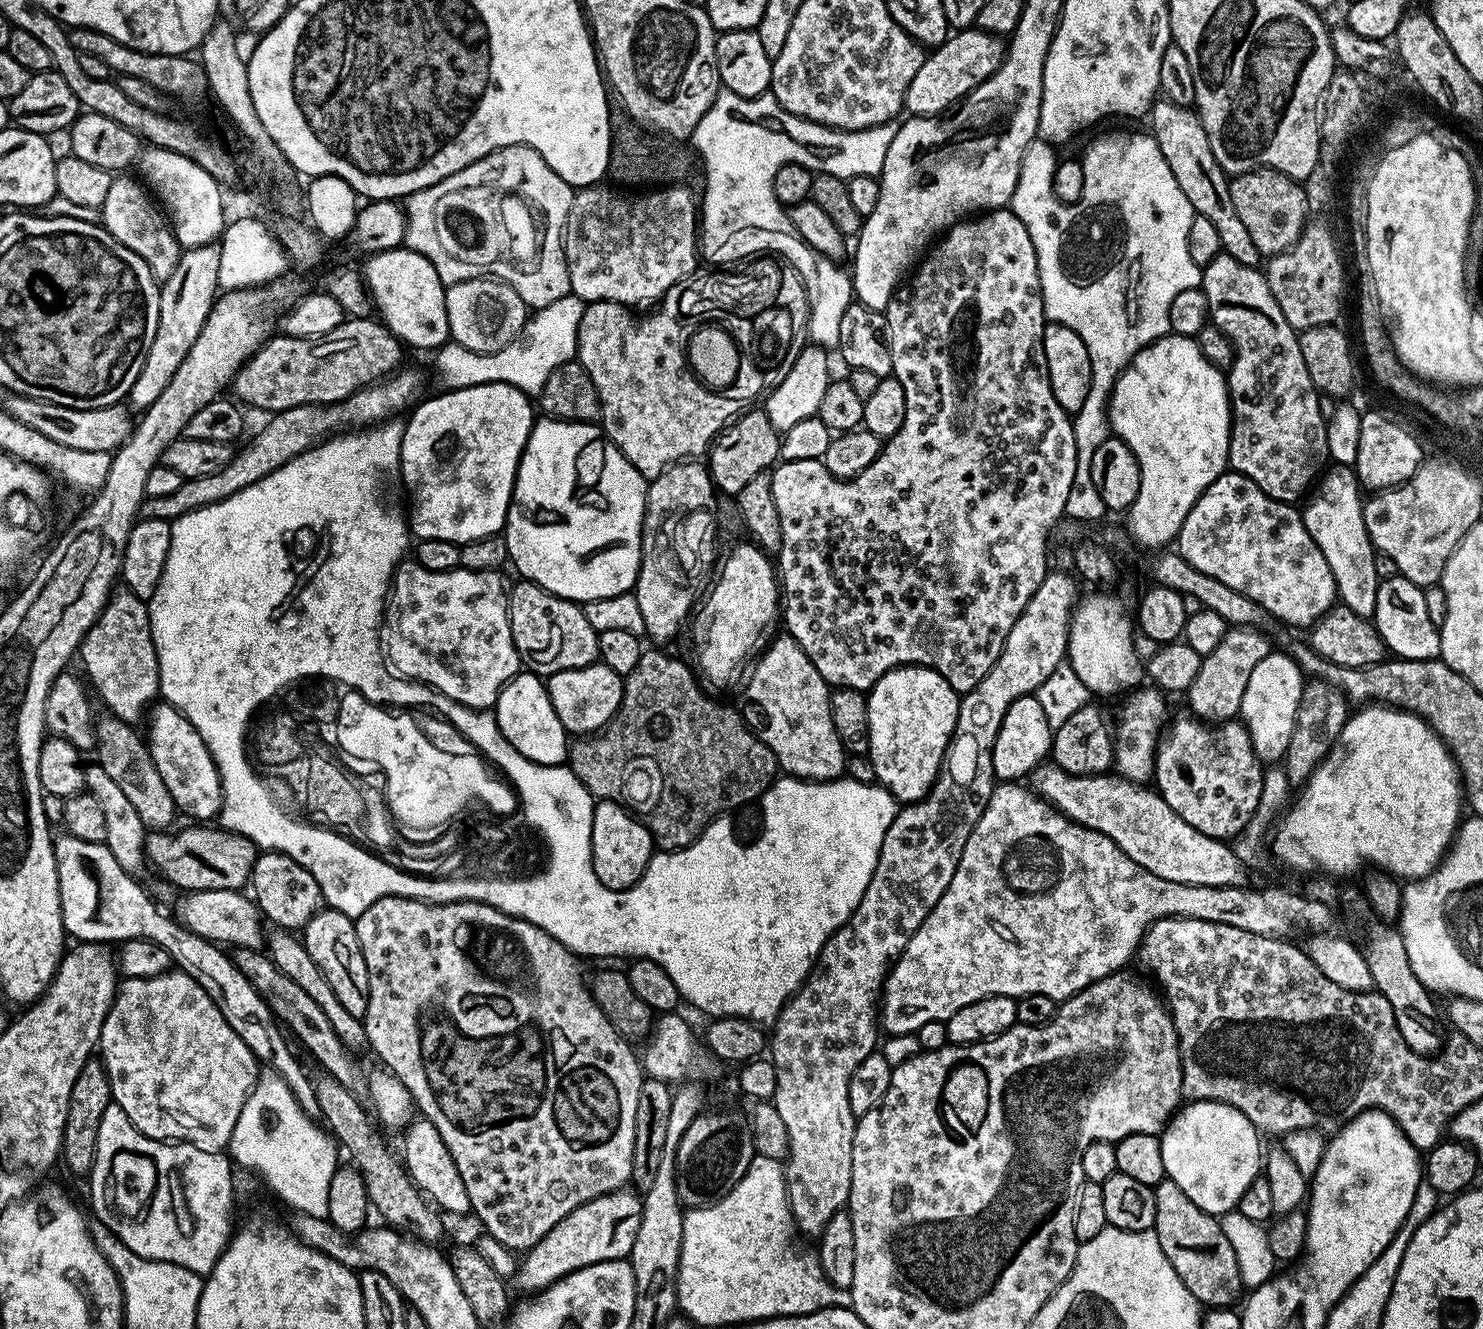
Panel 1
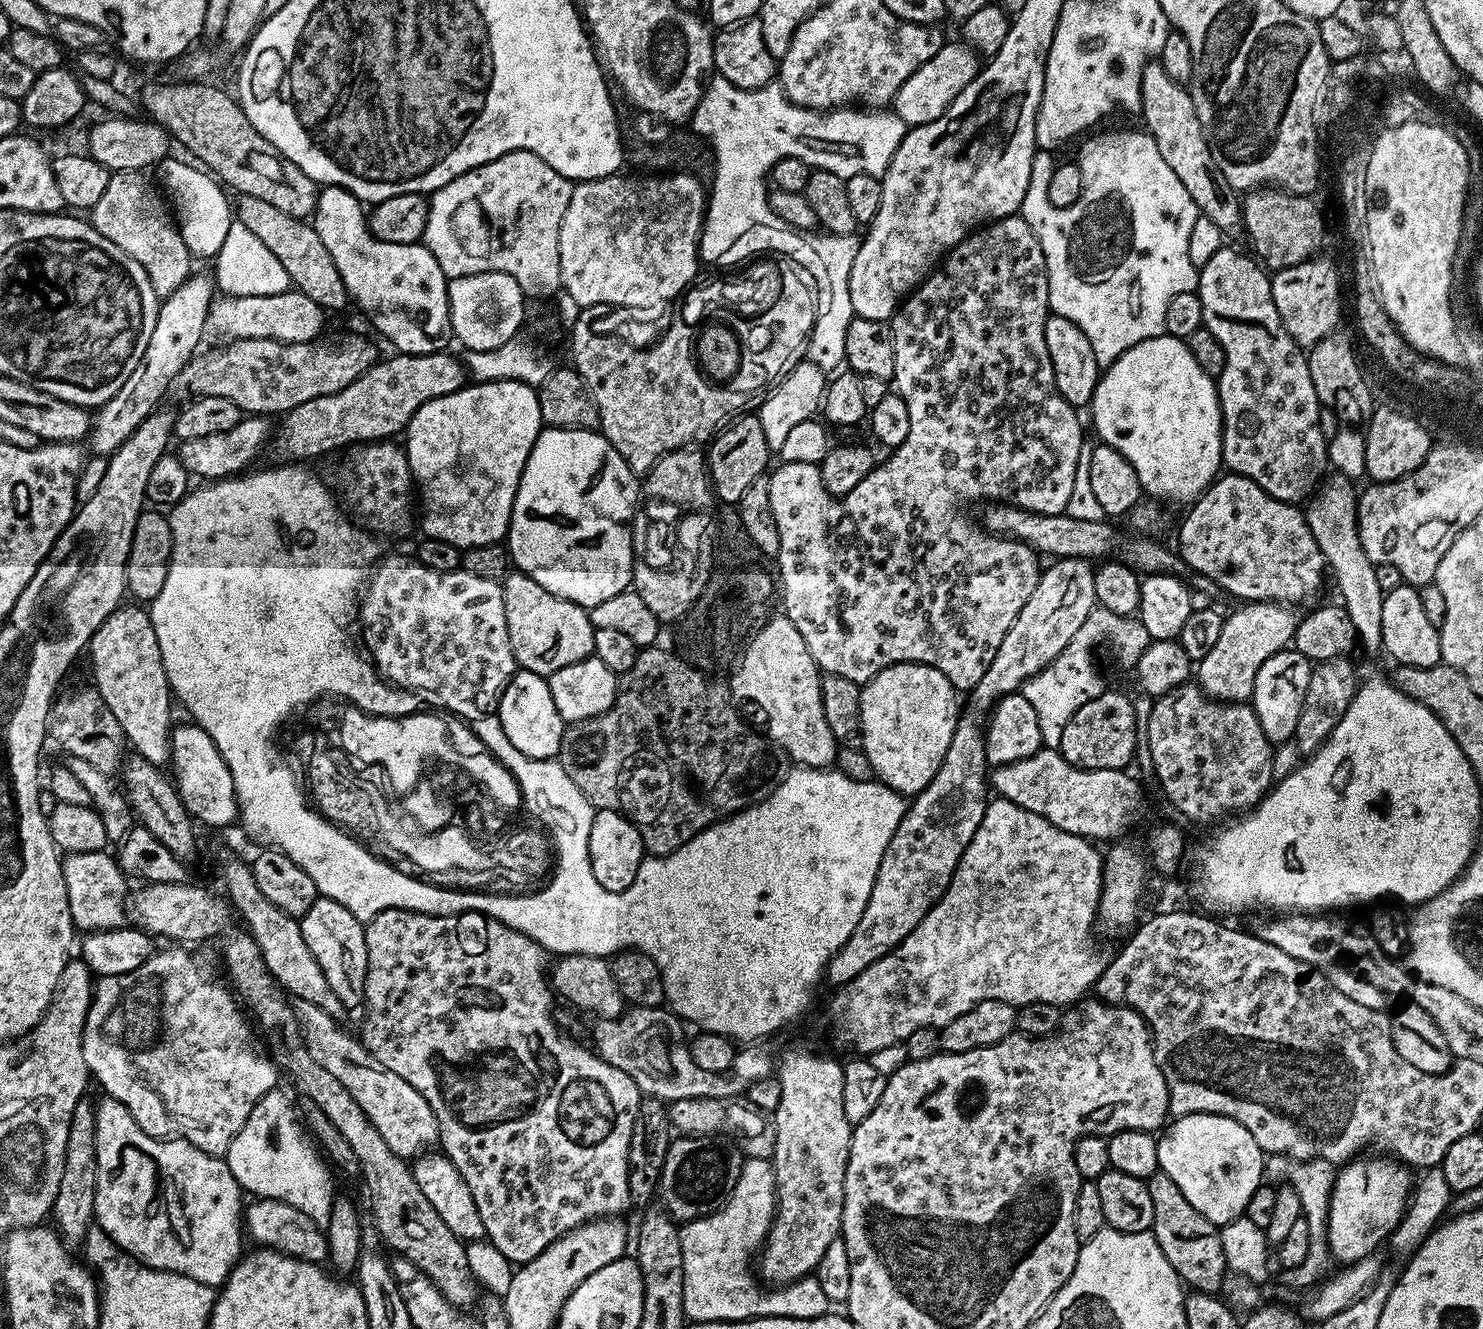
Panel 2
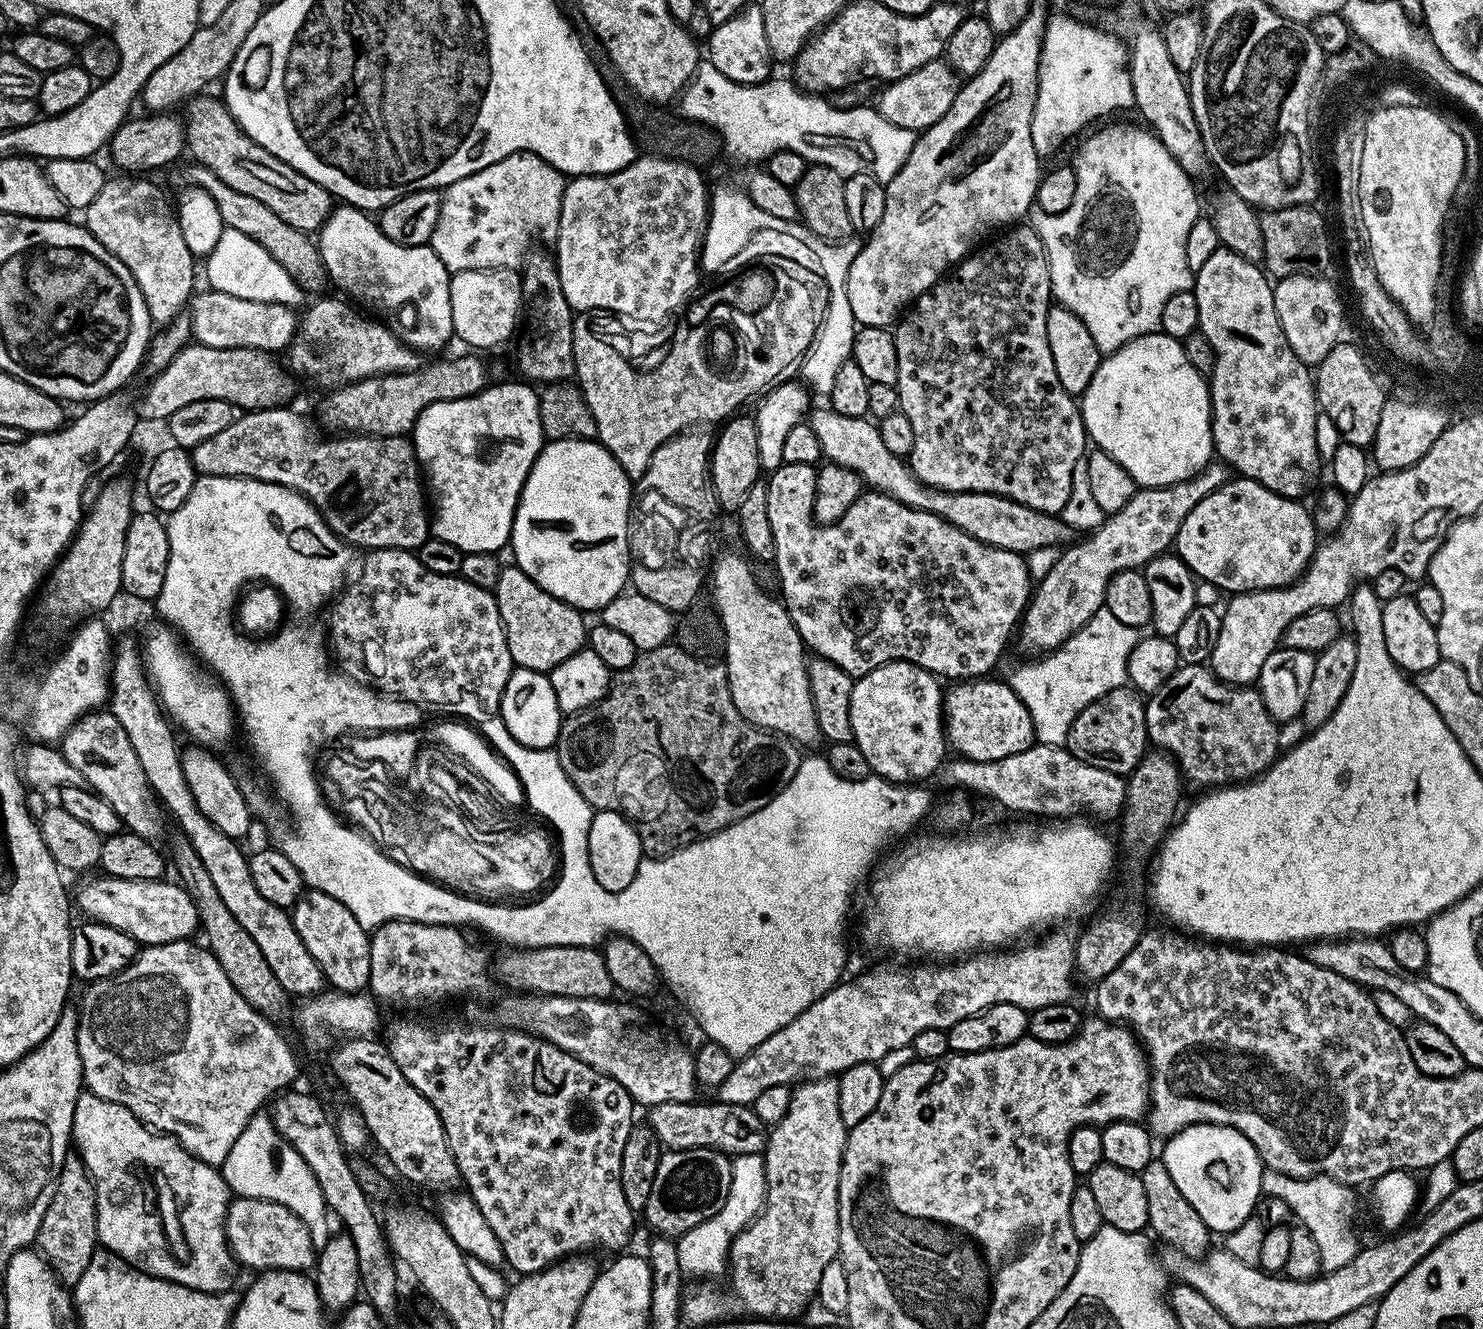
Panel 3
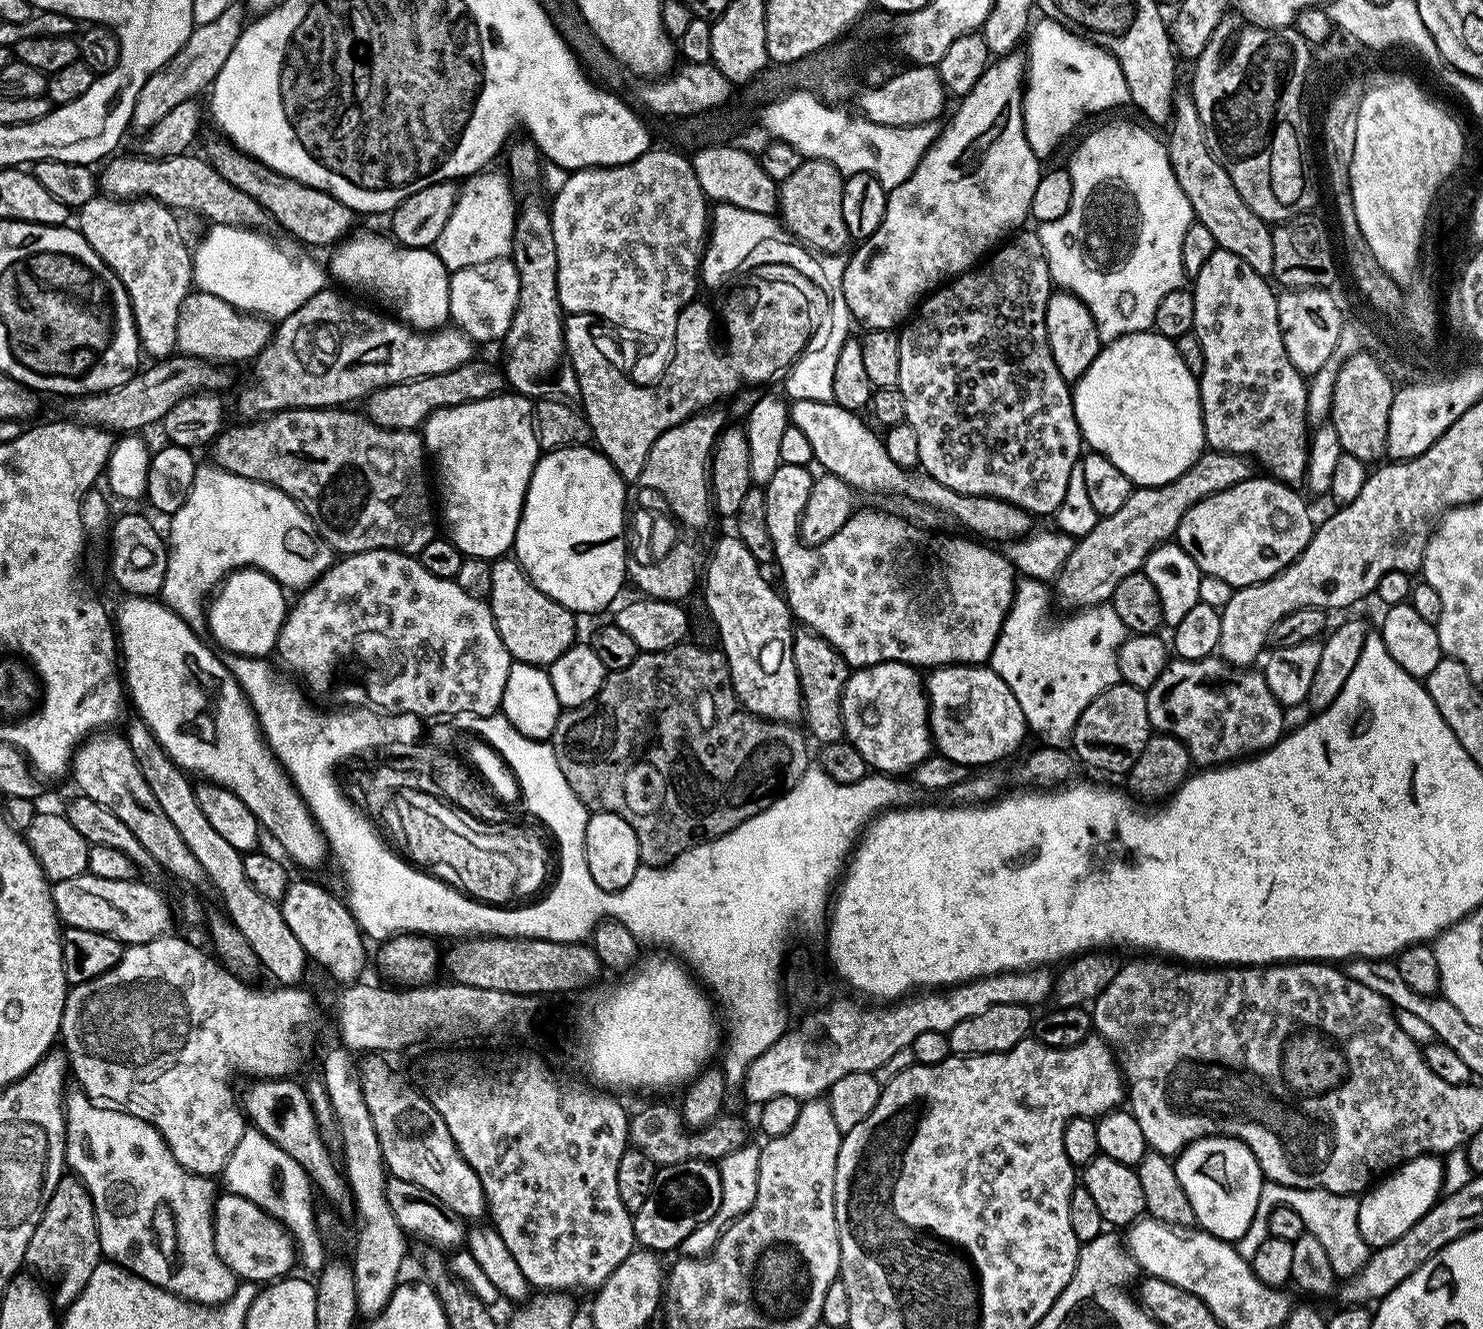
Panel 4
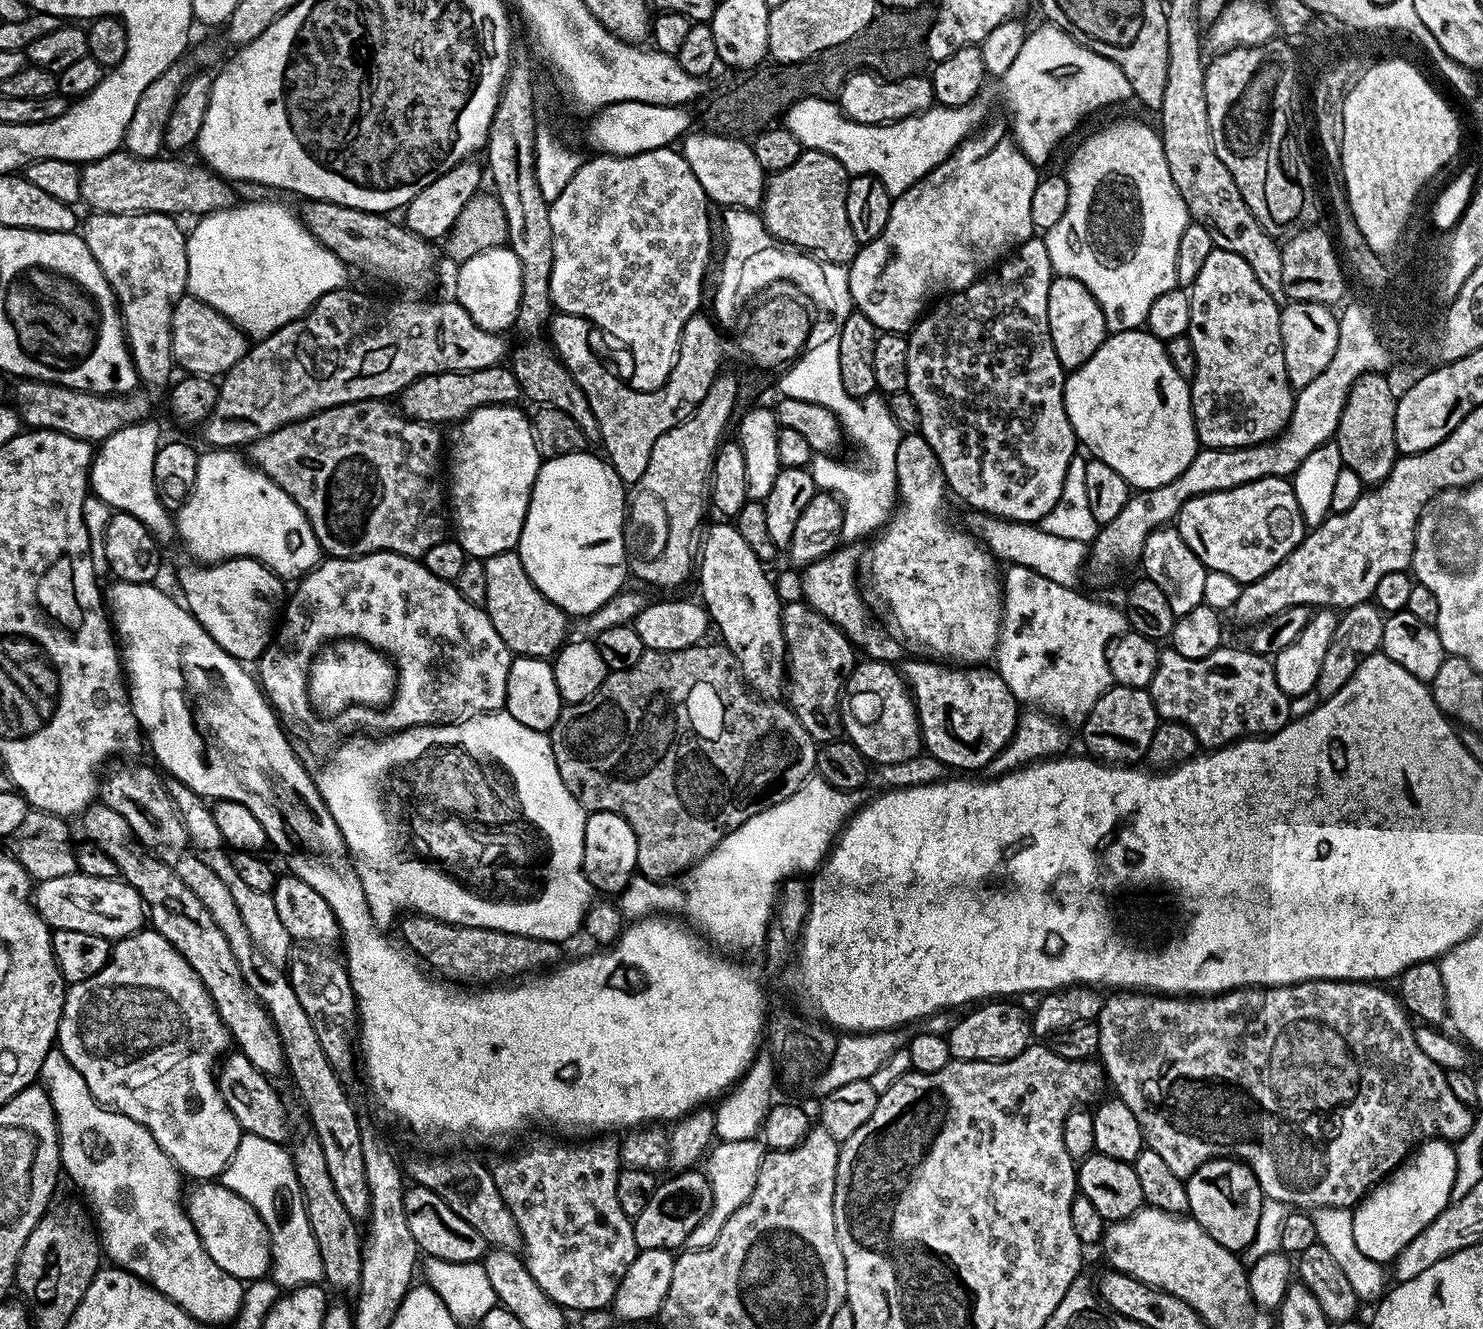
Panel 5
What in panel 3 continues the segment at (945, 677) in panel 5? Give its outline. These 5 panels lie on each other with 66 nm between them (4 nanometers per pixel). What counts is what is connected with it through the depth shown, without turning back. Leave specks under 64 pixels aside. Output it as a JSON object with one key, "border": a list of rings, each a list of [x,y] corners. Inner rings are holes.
{"border":[[[977,678],[975,680],[961,680],[951,685],[952,689],[944,692],[944,718],[946,721],[946,740],[949,745],[957,748],[961,757],[978,762],[994,762],[1000,758],[1020,754],[1032,746],[1036,736],[1031,716],[1026,706],[1018,698],[1008,682],[1003,679]]]}

